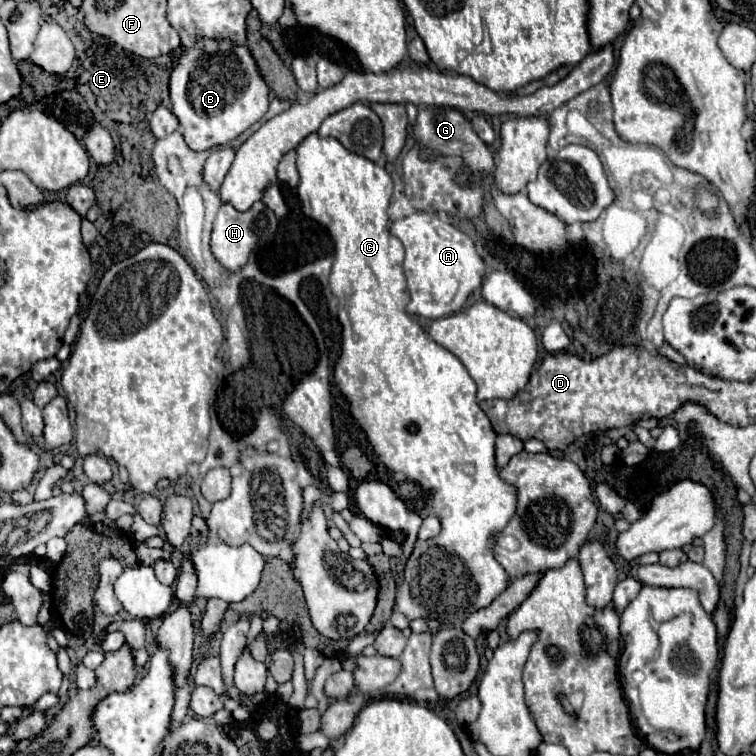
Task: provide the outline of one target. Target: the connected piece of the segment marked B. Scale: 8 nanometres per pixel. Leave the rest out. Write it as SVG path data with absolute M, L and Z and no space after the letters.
M202 39L192 49L184 49L170 75L172 113L180 121L186 145L192 151L206 151L228 145L268 111L268 85L260 79L248 47L228 43L228 39Z

